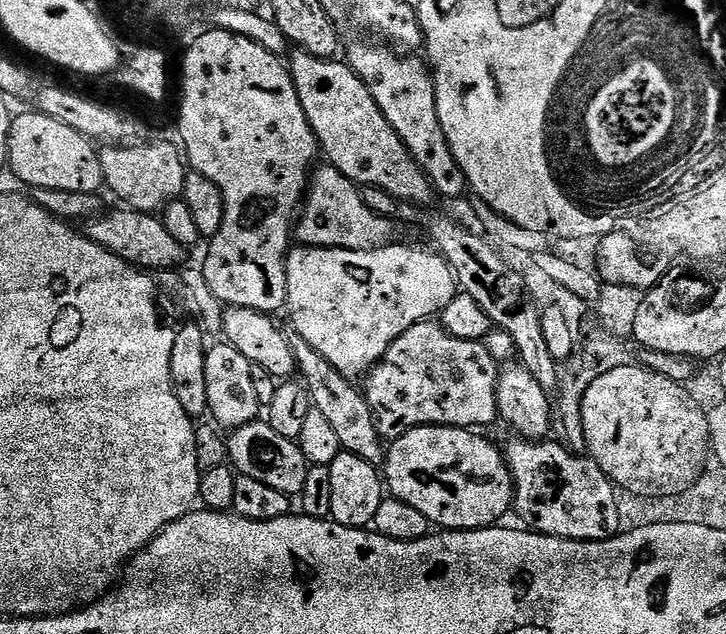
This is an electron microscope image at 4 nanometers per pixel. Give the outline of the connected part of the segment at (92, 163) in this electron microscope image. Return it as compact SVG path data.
M33 110L17 115L8 131L8 168L32 190L70 190L71 192L99 193L105 187L102 162L97 145L78 130L47 116L45 112Z

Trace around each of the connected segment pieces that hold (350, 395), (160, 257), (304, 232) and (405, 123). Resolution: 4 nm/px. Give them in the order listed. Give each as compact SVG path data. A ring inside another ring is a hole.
M293 335L290 341L299 379L303 387L308 389L308 398L312 401L313 409L322 414L326 422L330 422L330 430L334 430L341 449L362 458L368 464L379 465L385 459L386 452L383 447L380 449L382 440L373 421L365 393L351 388L348 385L351 384L349 379L338 374L330 366L330 362L326 362L301 336Z
M116 206L113 212L107 210L101 211L95 216L89 216L83 221L82 231L84 235L89 236L95 244L101 244L106 250L110 250L118 258L125 260L127 264L135 264L141 270L152 270L148 268L160 268L159 270L172 270L177 266L183 265L185 245L178 242L178 238L174 238L174 234L170 234L170 230L164 228L164 221L159 215L151 212L138 212L135 208L127 206Z
M317 167L311 173L310 183L294 224L295 239L297 236L300 239L297 241L309 248L345 248L355 252L369 252L393 243L397 239L393 221L387 216L374 214L374 210L370 210L370 206L366 206L366 202L360 197L360 188L337 168L323 167Z
M356 40L348 48L346 63L358 74L358 78L370 90L374 102L378 102L378 110L394 126L398 138L410 150L414 162L426 174L432 191L437 197L445 196L448 200L456 200L463 192L469 191L468 180L464 171L454 158L454 150L446 142L446 134L438 118L438 102L436 101L436 84L432 81L429 65L416 54L401 54L397 49L383 43L371 44L368 40Z

